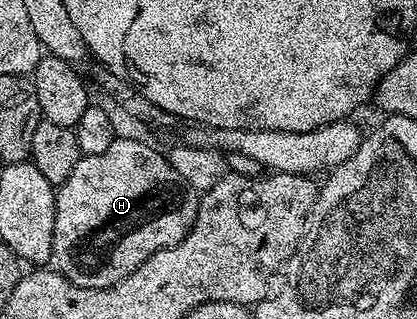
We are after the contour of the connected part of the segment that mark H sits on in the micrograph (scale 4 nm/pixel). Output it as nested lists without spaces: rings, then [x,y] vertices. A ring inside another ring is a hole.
[[[116,138],[113,144],[109,144],[109,149],[99,153],[98,156],[82,155],[77,168],[73,168],[73,172],[69,175],[69,180],[62,182],[56,189],[55,223],[53,224],[53,262],[59,273],[66,276],[73,284],[77,284],[81,288],[109,288],[110,286],[116,286],[118,282],[125,280],[125,276],[129,276],[134,270],[141,268],[141,264],[145,264],[145,260],[149,260],[151,254],[156,254],[173,244],[177,244],[189,232],[189,228],[197,216],[200,195],[183,182],[181,176],[174,171],[169,159],[162,153],[159,155],[152,146],[146,142]]]

